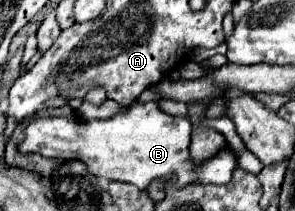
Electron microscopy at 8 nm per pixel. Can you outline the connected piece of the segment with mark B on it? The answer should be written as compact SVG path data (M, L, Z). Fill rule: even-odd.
M157 102L147 104L131 104L127 114L115 114L109 120L87 120L85 124L77 126L73 120L67 118L41 118L33 120L27 126L25 140L19 146L21 152L35 152L45 158L61 158L61 160L81 160L89 166L89 172L95 176L103 176L107 180L119 180L135 184L137 188L147 190L149 182L153 178L167 178L169 174L177 174L177 186L185 186L191 182L203 182L203 184L227 184L231 180L231 172L237 166L235 152L225 148L215 158L207 160L201 166L195 166L189 162L189 120L179 116L169 116L159 110Z

